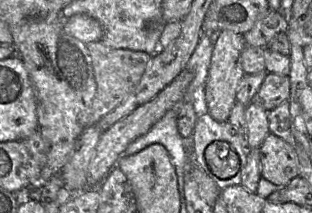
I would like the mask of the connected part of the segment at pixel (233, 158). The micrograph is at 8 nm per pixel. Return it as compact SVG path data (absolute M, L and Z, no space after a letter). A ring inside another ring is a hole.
M226 141L212 142L205 150L205 160L212 173L220 179L232 178L239 171L239 156Z

